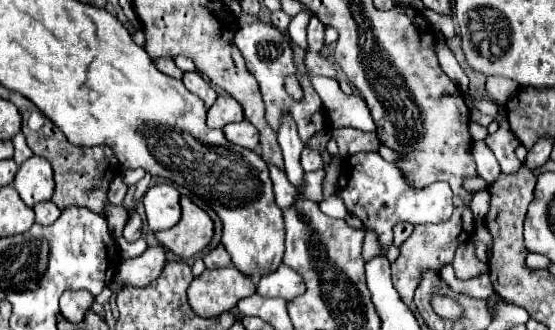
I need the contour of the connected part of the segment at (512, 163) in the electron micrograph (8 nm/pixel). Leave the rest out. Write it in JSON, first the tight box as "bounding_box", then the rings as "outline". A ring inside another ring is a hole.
{"bounding_box":[486,117,522,173],"outline":[[[506,117],[500,121],[500,129],[494,135],[486,137],[486,145],[496,155],[502,173],[518,173],[520,171],[522,161],[518,161],[514,155],[514,149],[520,145],[520,141],[516,139],[516,135],[512,135]]]}

